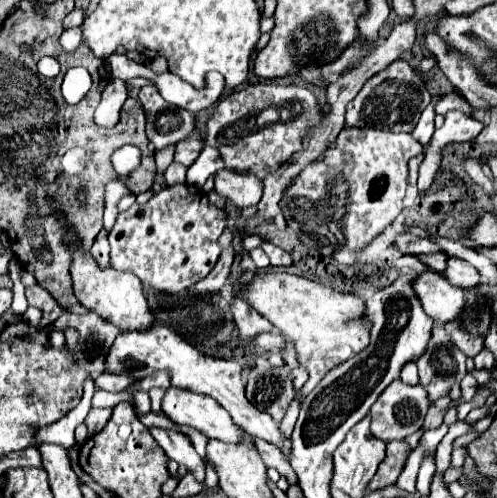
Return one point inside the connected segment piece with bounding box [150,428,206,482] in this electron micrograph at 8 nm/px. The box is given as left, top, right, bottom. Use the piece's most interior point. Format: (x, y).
(178, 447)

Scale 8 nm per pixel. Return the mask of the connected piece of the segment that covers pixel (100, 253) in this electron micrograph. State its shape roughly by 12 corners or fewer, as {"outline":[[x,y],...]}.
{"outline":[[100,230],[92,244],[92,254],[100,266],[110,264],[108,230]]}

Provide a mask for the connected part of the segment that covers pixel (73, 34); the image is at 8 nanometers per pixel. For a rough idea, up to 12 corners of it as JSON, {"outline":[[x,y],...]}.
{"outline":[[66,28],[60,44],[72,52],[80,46],[82,30]]}

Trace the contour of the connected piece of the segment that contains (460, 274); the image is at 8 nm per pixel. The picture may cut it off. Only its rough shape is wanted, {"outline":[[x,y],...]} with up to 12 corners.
{"outline":[[448,258],[444,270],[452,286],[472,288],[480,284],[474,266],[460,258]]}

